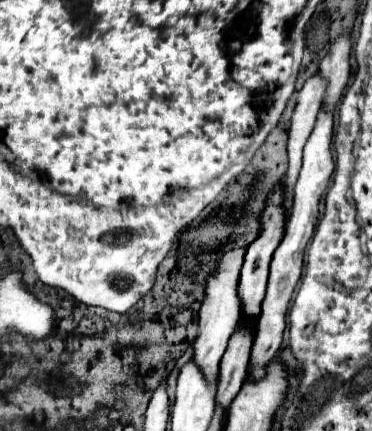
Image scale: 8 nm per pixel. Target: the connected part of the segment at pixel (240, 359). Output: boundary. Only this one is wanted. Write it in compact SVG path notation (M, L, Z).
M238 324L236 332L228 340L228 348L220 362L220 376L218 376L220 384L216 394L216 402L222 404L224 410L228 410L232 398L238 394L246 378L248 356L250 356L254 338L256 338L256 328L252 328L252 332L240 332L240 324Z

